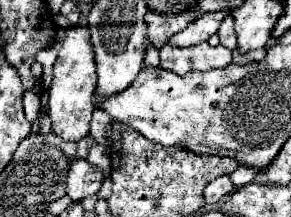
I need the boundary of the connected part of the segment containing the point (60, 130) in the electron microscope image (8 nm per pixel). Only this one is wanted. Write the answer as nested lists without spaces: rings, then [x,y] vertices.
[[[74,26],[66,32],[58,60],[54,64],[54,76],[48,90],[48,108],[52,120],[52,132],[62,140],[82,140],[88,134],[90,118],[94,112],[94,90],[96,90],[96,66],[90,44],[90,32],[86,26]]]

